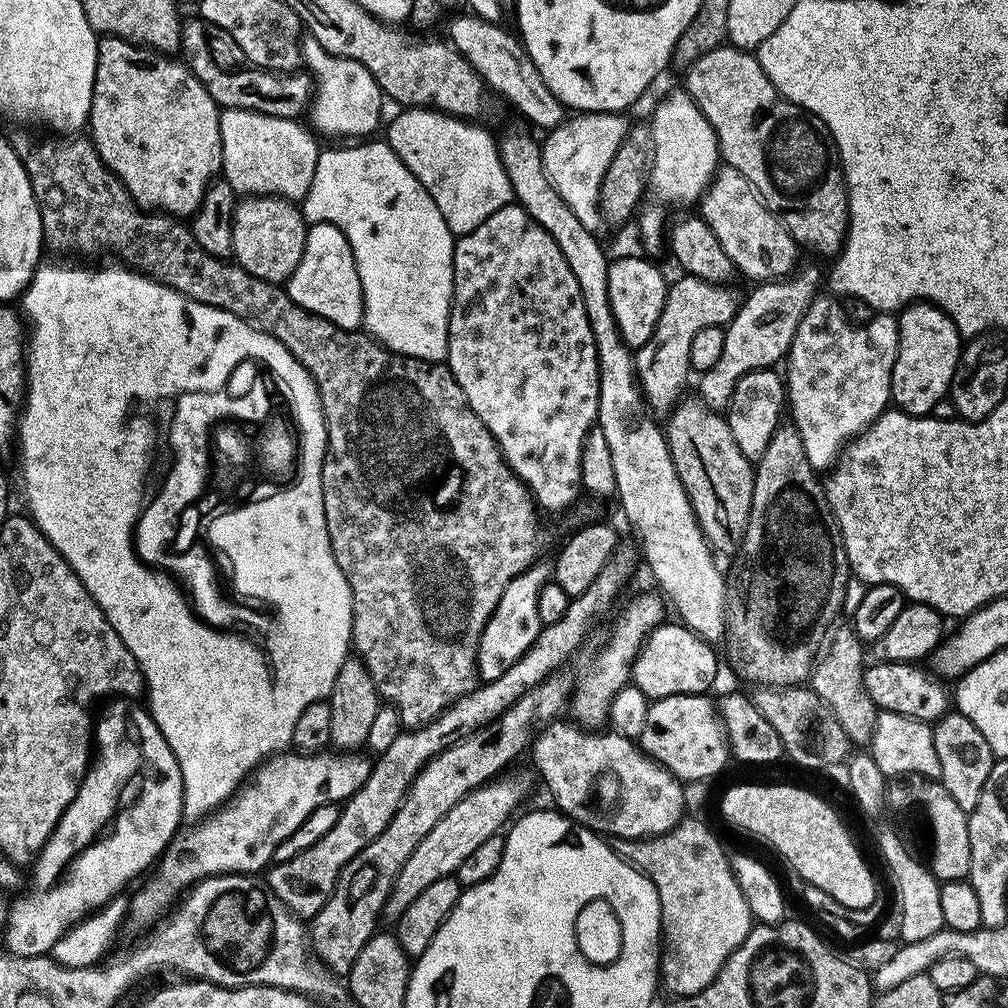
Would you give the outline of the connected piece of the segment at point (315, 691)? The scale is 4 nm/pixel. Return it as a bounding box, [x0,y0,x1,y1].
[18,262,352,818]

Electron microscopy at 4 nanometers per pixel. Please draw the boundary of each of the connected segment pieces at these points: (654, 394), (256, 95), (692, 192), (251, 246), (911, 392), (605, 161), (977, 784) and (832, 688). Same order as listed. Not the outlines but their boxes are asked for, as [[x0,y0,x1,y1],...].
[[634,274,742,418],[180,18,314,120],[646,90,721,205],[232,196,309,285],[891,302,962,416],[540,112,630,230],[932,710,994,813],[808,623,879,748]]

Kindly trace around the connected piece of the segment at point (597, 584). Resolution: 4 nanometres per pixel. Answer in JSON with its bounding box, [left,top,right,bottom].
[266,548,632,918]

